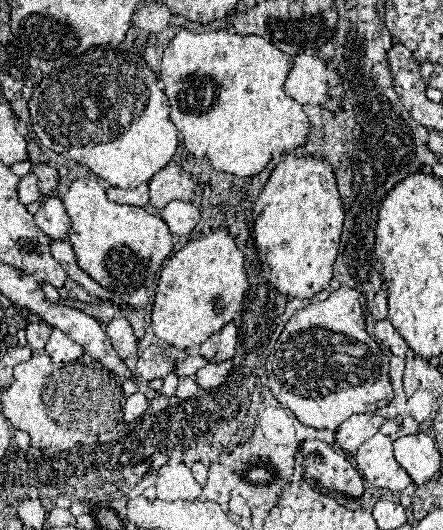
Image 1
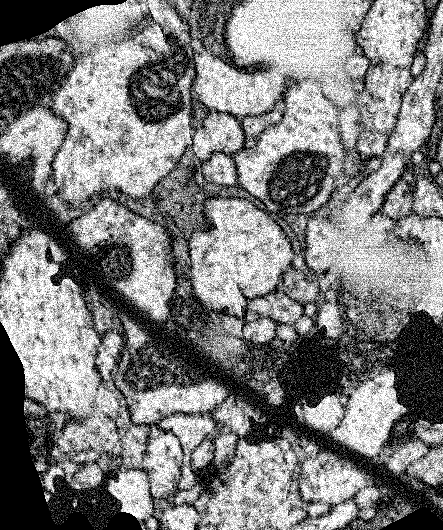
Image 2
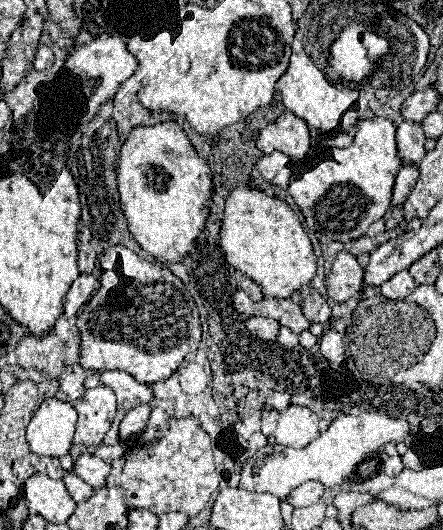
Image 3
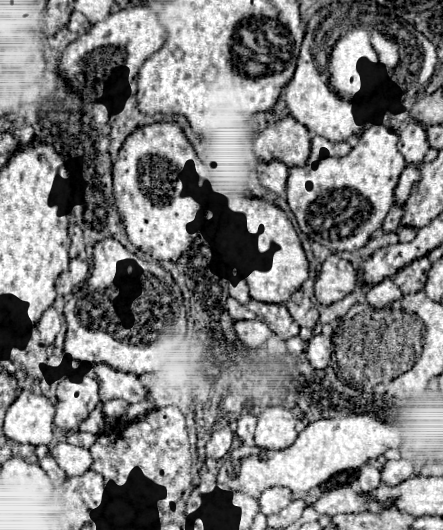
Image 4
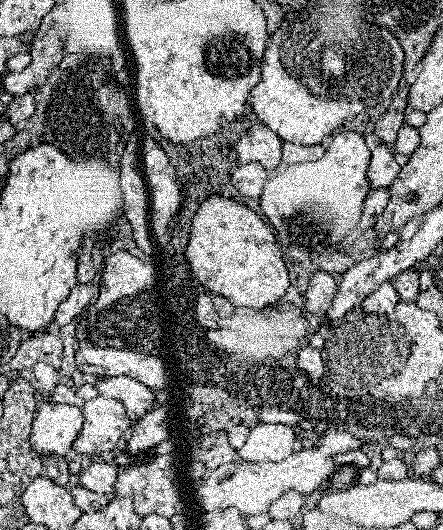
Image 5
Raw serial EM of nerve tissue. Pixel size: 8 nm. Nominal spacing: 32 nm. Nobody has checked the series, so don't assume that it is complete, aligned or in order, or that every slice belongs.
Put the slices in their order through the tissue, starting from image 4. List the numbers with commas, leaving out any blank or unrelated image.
4, 2, 3, 5, 1

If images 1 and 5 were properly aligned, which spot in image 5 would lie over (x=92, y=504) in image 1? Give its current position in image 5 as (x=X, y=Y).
(x=359, y=458)

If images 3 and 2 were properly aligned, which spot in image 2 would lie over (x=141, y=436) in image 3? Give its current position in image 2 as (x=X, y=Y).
(x=213, y=470)

